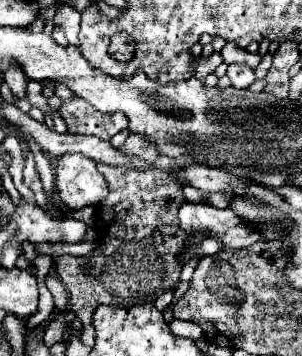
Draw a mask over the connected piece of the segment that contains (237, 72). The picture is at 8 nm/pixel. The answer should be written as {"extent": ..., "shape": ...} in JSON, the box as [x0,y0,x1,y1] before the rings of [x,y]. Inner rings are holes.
{"extent":[227,64,255,88],"shape":[[[229,64],[227,76],[235,88],[249,88],[255,82],[255,68],[247,64]]]}

